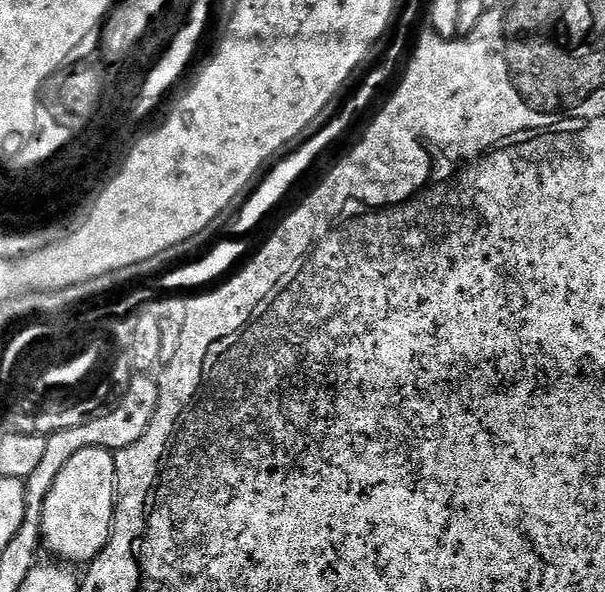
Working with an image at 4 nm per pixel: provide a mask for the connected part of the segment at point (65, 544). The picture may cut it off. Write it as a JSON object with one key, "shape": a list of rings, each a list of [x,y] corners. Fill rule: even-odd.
{"shape":[[[104,448],[78,450],[62,474],[58,474],[46,506],[42,510],[40,535],[45,549],[53,552],[55,559],[73,566],[87,565],[106,546],[112,533],[112,518],[116,514],[116,457]]]}

